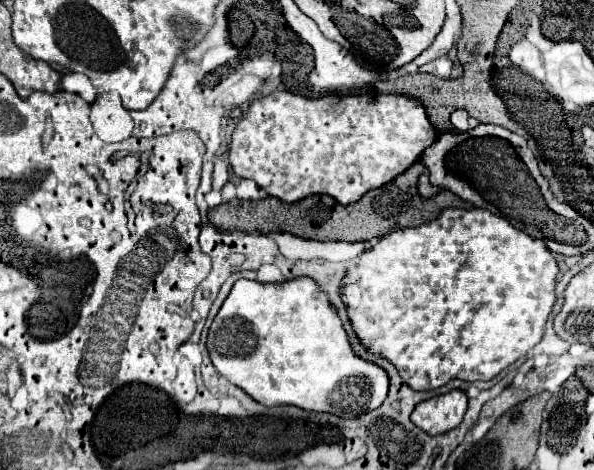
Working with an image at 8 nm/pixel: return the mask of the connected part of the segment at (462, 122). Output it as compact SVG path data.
M455 110L451 114L451 124L457 128L457 132L467 132L469 130L469 114L467 114L467 110Z

